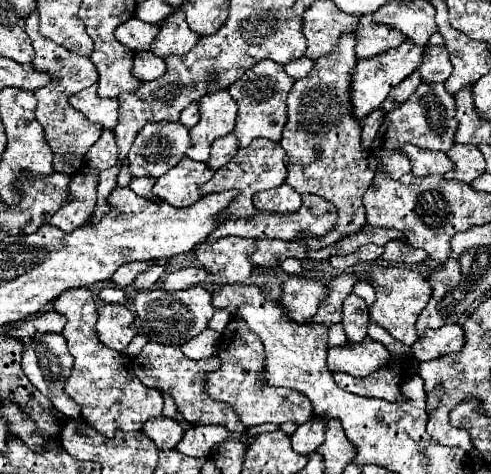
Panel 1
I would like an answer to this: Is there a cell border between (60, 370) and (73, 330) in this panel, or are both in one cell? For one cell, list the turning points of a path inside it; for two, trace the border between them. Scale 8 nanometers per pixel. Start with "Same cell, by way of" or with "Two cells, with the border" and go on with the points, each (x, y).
Two cells, with the border (62, 332), (67, 341), (68, 351), (73, 357), (73, 367), (68, 380), (65, 382), (64, 391), (81, 407), (81, 416)

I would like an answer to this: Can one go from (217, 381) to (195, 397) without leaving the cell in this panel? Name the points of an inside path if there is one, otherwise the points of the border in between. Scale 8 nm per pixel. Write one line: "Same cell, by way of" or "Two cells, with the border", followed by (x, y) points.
Two cells, with the border (215, 356), (220, 360), (219, 369), (210, 371), (207, 374), (204, 391), (213, 400), (228, 404), (246, 429)

